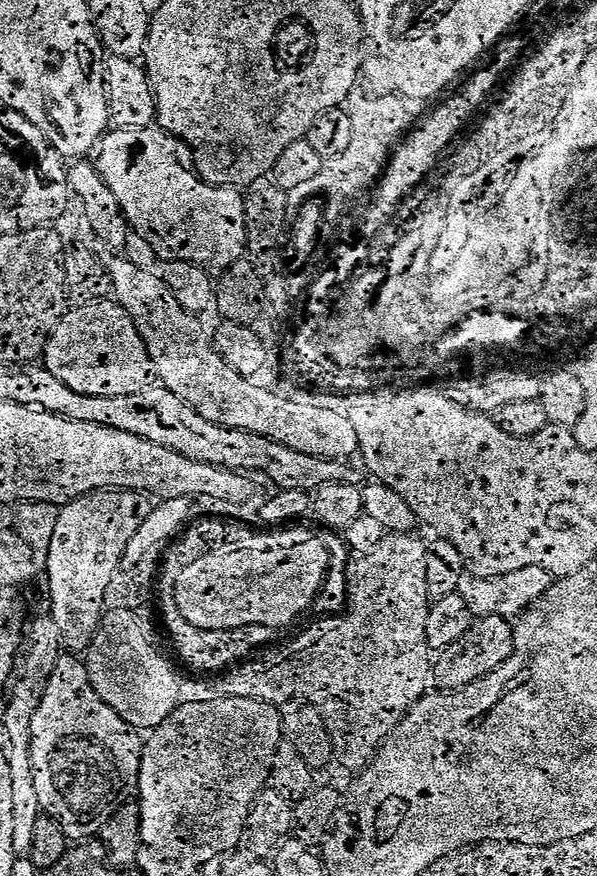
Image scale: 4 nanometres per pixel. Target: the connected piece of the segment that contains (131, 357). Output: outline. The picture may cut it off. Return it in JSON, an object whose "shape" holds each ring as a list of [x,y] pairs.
{"shape":[[[115,302],[82,304],[68,310],[49,338],[48,346],[43,353],[42,364],[54,374],[54,378],[58,378],[58,382],[62,382],[78,394],[87,396],[138,394],[149,387],[154,380],[152,359],[146,350],[146,342],[142,334],[138,334],[130,314],[126,314],[124,307]]]}

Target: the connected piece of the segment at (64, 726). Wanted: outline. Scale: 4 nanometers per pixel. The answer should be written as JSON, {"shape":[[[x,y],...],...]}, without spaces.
{"shape":[[[64,654],[61,655],[58,666],[54,670],[54,674],[50,674],[50,682],[46,682],[46,690],[42,694],[42,702],[38,706],[38,710],[34,710],[34,722],[32,723],[32,777],[34,778],[34,790],[38,790],[38,802],[40,803],[41,813],[47,819],[58,822],[58,826],[65,834],[68,835],[69,841],[72,842],[88,842],[91,838],[99,837],[100,831],[106,826],[106,822],[110,822],[110,818],[114,818],[114,814],[119,808],[124,807],[129,799],[128,792],[135,793],[140,782],[140,760],[144,757],[145,741],[140,740],[141,733],[135,728],[131,728],[122,717],[106,703],[98,694],[98,690],[94,690],[94,686],[90,682],[90,674],[88,673],[88,665],[79,655]]]}

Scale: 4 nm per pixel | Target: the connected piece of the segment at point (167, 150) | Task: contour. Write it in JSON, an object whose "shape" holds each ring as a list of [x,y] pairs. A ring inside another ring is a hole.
{"shape":[[[159,126],[112,128],[100,140],[94,165],[106,186],[118,198],[129,229],[141,235],[165,262],[190,262],[200,268],[207,268],[213,274],[227,273],[233,265],[245,259],[248,251],[244,192],[236,186],[207,184],[189,165],[189,169],[184,165],[180,148],[181,141]]]}

